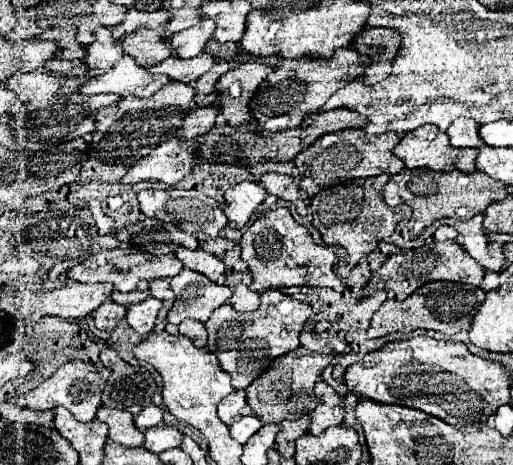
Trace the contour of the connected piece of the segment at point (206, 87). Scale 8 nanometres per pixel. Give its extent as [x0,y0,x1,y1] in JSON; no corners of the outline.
[195,61,233,105]

